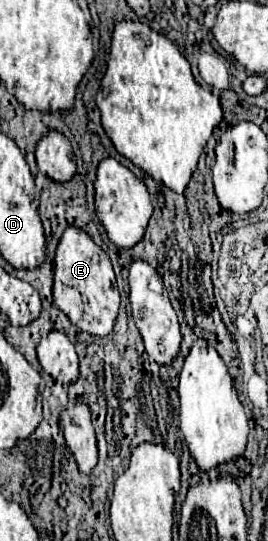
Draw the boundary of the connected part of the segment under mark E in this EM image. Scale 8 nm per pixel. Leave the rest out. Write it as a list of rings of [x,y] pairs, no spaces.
[[[69,226],[57,246],[53,302],[83,332],[107,336],[113,330],[119,312],[119,290],[109,256],[91,240],[89,234]]]

